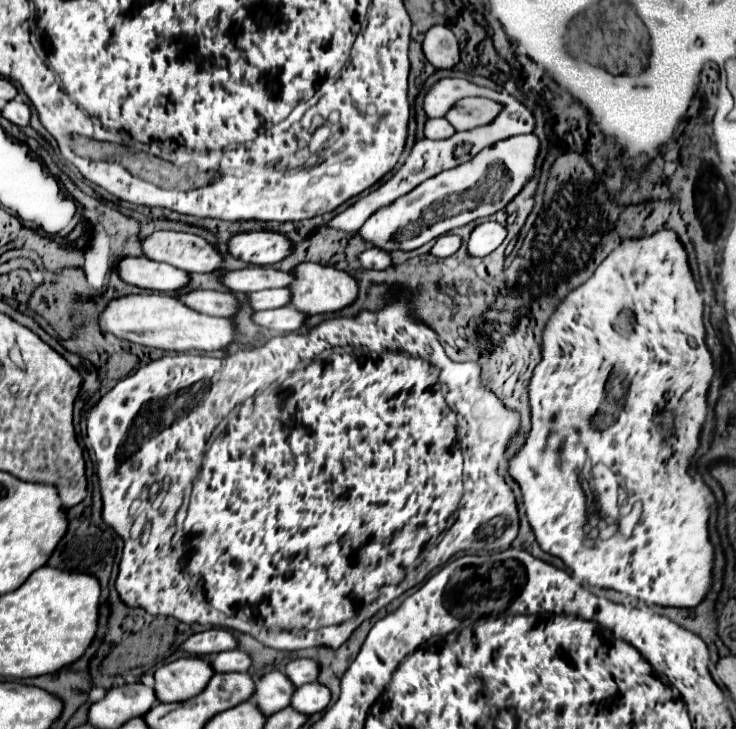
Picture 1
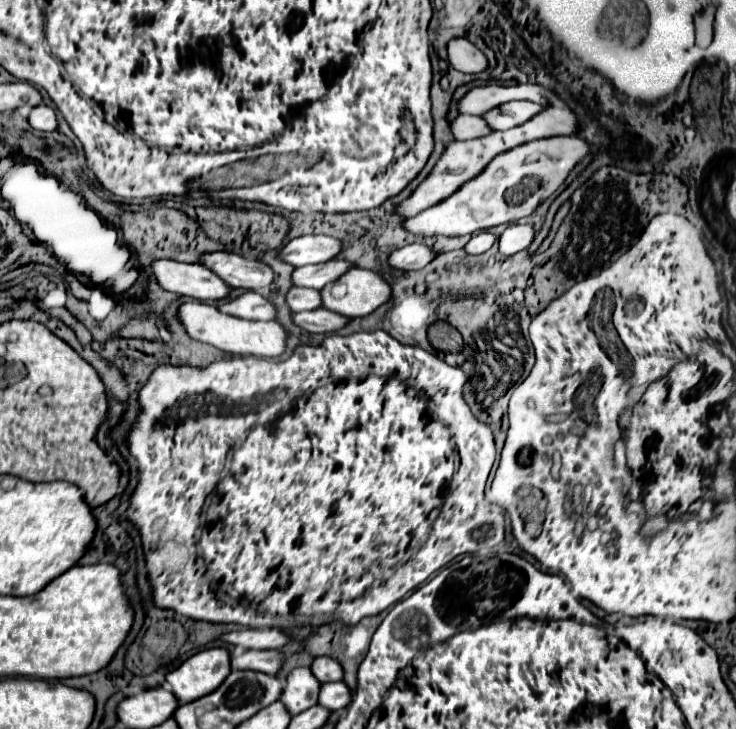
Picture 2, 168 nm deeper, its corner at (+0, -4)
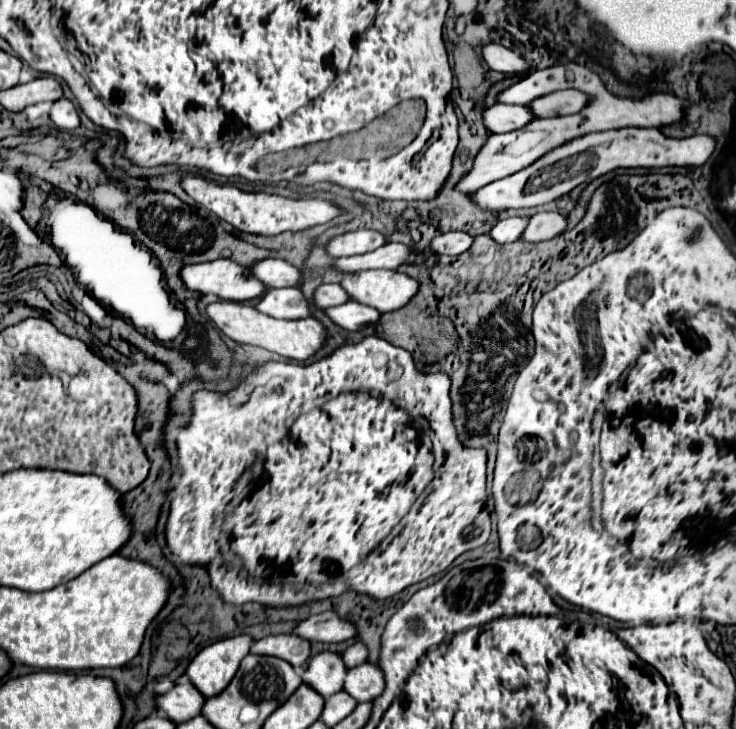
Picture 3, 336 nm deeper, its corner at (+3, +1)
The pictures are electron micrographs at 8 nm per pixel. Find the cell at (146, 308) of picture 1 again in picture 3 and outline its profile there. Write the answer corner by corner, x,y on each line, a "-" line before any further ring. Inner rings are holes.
215,301
215,303
209,303
205,307
205,313
211,319
211,323
215,323
215,327
223,335
227,335
229,339
233,339
233,341
237,341
241,345
263,347
267,351
273,351
273,353
285,357
285,359
305,361
307,357
311,357
315,351
321,349
323,339
325,339
325,327
319,321
311,319
311,317
295,319
295,321
275,319
275,317
261,315
251,305
235,303
235,301

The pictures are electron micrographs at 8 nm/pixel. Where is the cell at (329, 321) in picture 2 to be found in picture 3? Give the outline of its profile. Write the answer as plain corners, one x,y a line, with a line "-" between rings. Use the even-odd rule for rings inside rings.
347,301
347,303
325,309
325,315
335,325
349,329
349,331
357,331
369,323
375,323
381,313
377,309
369,309
367,305
361,305
357,301

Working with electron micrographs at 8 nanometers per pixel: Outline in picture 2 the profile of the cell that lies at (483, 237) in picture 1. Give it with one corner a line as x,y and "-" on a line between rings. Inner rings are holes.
512,224
500,234
500,240
498,240
500,252
506,254
506,256
522,252
534,242
536,234
538,232
534,230
532,224

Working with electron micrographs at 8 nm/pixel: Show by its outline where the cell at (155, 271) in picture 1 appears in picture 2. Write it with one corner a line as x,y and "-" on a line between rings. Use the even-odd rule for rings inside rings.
156,260
152,264
160,286
168,292
198,300
222,300
228,298
232,286
202,264
184,264
176,260

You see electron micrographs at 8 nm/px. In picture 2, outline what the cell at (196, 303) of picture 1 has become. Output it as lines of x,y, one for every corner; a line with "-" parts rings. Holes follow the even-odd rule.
246,292
240,298
230,300
218,308
226,314
246,318
246,320
276,320
278,316
276,306
264,296
260,296
258,292

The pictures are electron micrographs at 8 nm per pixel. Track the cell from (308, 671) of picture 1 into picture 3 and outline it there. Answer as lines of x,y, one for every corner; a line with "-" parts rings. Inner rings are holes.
355,643
355,645
347,647
345,651
341,651
339,655
341,655
341,659
343,659
345,667
347,667
347,669
353,669
355,665
365,663
365,657
367,657
367,647
365,647
363,643

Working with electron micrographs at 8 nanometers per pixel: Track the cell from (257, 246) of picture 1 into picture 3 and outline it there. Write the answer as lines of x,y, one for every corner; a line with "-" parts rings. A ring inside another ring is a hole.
357,229
349,233
341,233
325,245
327,255
331,257
349,257
349,255
359,255
373,251
377,247
385,245
385,237
377,231
367,231
367,229

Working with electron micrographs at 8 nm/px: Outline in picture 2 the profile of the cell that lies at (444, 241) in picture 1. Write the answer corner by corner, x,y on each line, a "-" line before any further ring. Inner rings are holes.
480,232
476,236
472,236
472,240
464,246
464,250
468,254
482,254
486,252
488,248
492,248
492,244
498,242
498,236
496,234
490,234
490,232

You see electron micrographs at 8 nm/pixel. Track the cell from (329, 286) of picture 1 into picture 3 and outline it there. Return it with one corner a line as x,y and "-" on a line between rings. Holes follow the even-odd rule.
373,269
345,275
341,287
349,293
349,299
387,313
403,307
417,293
419,285
399,271

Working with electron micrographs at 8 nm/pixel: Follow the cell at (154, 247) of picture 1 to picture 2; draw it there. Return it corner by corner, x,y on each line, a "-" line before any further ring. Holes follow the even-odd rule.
234,252
204,254
202,262
234,288
260,290
274,282
274,270
260,260
246,260

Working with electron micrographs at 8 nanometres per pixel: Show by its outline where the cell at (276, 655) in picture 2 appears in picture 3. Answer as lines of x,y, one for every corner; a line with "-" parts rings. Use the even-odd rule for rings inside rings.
273,635
273,637
265,637
259,639
251,645
253,655
269,655
269,657
279,657
287,663
291,663
295,669
305,665
305,661
309,659
309,641
297,637
297,635

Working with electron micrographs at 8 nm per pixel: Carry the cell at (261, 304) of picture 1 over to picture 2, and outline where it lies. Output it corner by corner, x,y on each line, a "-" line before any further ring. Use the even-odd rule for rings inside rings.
292,288
292,290
286,294
286,300
288,300
288,306
290,306
294,312
316,310
316,308
322,306
320,290
314,290
314,288

